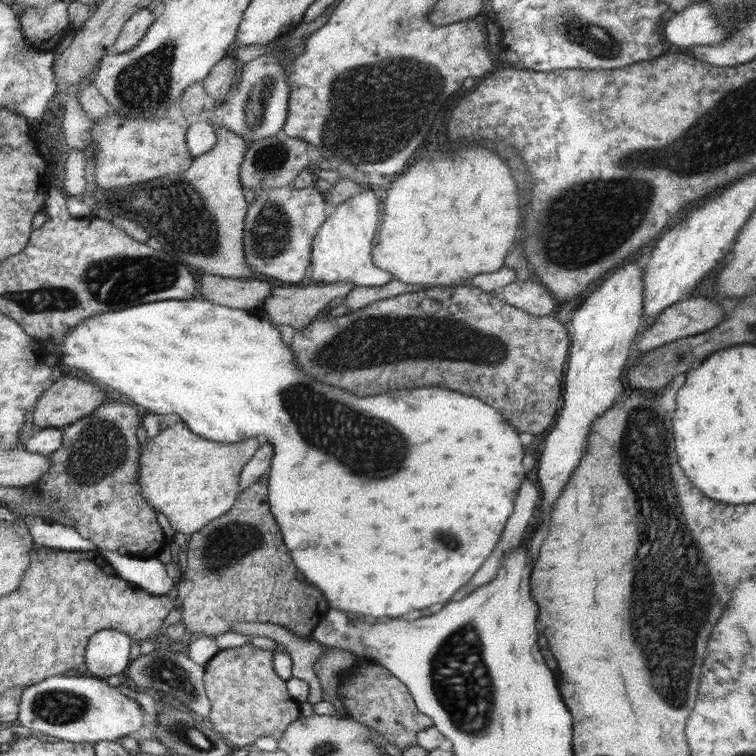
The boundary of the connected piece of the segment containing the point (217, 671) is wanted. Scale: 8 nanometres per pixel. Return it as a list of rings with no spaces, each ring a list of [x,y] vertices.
[[[250,643],[240,648],[221,650],[205,665],[204,681],[208,696],[212,699],[208,720],[214,725],[214,730],[237,749],[253,744],[260,736],[271,736],[279,741],[288,726],[301,717],[300,704],[289,694],[286,680],[274,670],[274,652],[270,650],[262,650]]]

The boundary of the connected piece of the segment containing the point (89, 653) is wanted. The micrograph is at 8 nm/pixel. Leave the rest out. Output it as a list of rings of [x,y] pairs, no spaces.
[[[101,630],[90,638],[86,646],[85,663],[90,674],[98,678],[116,676],[130,664],[132,639],[120,630]]]

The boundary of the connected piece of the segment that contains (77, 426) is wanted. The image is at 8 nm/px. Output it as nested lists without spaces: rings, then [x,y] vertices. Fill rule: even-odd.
[[[110,392],[109,395],[111,396],[104,400],[100,408],[86,414],[86,417],[80,418],[72,425],[66,426],[63,431],[62,446],[48,455],[50,469],[42,473],[42,478],[34,483],[36,492],[46,496],[52,508],[62,506],[63,521],[73,525],[82,538],[96,544],[98,553],[102,553],[102,550],[110,550],[110,552],[132,554],[138,558],[158,557],[168,543],[162,528],[158,526],[154,510],[150,508],[150,502],[142,497],[141,485],[138,482],[140,442],[136,430],[141,425],[138,410],[125,398]]]

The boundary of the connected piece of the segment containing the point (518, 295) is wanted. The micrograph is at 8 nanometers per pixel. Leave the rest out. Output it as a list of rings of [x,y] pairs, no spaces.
[[[514,281],[499,290],[500,298],[518,307],[528,314],[546,316],[554,315],[558,302],[552,297],[548,288],[532,281]]]

